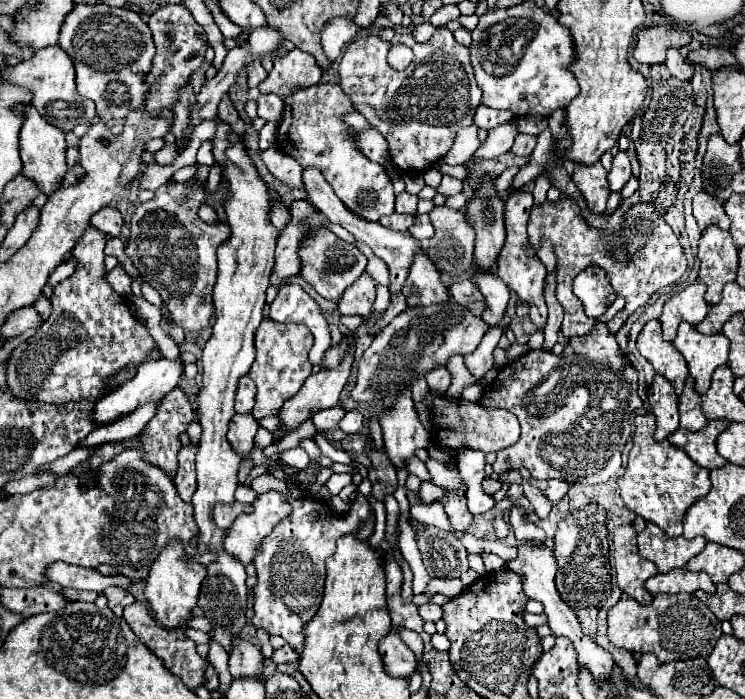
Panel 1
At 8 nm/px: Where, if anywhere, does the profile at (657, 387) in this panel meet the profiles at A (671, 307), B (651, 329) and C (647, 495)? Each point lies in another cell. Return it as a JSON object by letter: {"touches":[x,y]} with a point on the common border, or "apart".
{"A":"apart","B":{"touches":[668,383]},"C":{"touches":[654,428]}}

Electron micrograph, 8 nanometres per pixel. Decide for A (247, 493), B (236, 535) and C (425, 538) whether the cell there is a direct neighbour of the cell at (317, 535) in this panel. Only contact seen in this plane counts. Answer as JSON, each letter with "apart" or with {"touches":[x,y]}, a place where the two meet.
{"A":{"touches":[254,490]},"B":{"touches":[278,522]},"C":"apart"}

